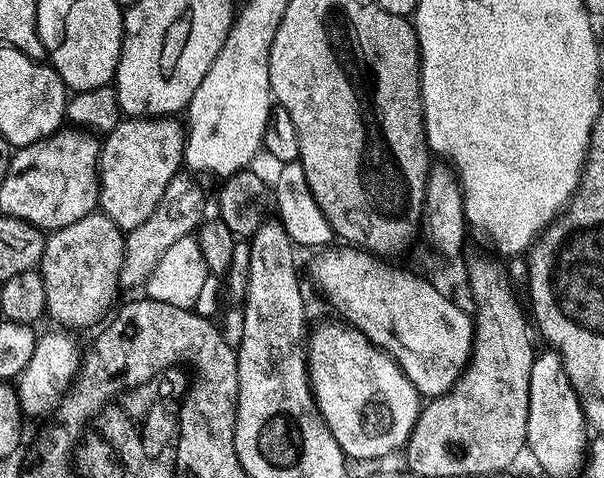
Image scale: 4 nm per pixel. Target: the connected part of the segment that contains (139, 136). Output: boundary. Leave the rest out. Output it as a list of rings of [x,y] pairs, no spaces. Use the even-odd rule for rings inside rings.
[[[124,118],[107,133],[102,140],[100,152],[100,178],[99,207],[105,216],[109,216],[114,223],[125,233],[130,233],[154,214],[156,204],[164,199],[166,190],[173,187],[176,171],[184,164],[184,144],[186,141],[186,128],[176,118]]]

